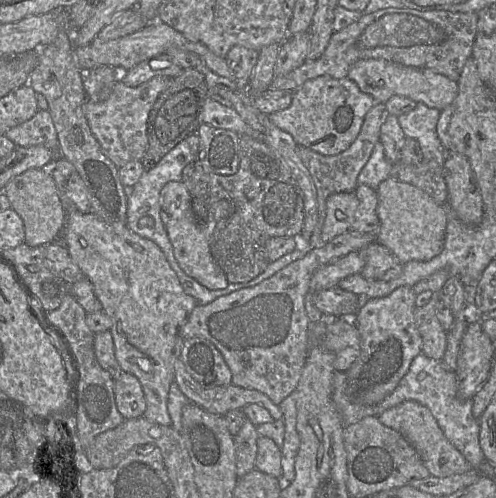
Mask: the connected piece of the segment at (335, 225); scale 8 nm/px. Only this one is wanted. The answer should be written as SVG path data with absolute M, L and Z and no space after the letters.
M354 191L331 194L326 201L326 214L320 232L320 243L350 231L359 201Z

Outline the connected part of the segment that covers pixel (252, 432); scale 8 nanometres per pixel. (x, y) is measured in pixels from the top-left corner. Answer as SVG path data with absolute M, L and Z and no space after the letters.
M247 418L239 432L234 436L236 451L236 474L238 477L246 475L255 468L257 456L258 434L256 426Z

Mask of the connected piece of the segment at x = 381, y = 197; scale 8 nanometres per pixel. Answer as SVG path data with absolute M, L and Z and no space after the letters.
M391 177L380 183L377 195L380 226L376 241L391 251L402 264L411 260L428 261L442 252L448 221L446 206L437 204L423 190Z

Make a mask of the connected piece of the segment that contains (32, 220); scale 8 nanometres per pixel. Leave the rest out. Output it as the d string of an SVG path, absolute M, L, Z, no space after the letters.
M48 168L29 169L13 177L3 188L11 207L22 218L25 240L29 246L47 245L57 239L66 223L66 211L62 205L57 186Z

